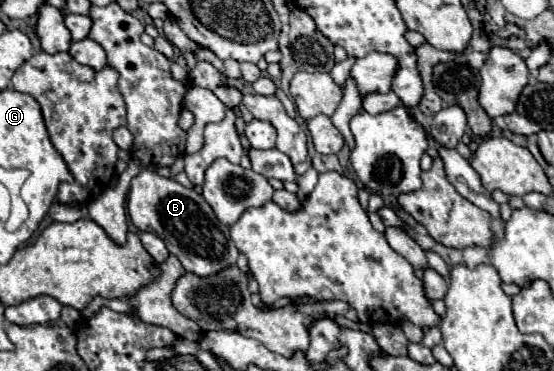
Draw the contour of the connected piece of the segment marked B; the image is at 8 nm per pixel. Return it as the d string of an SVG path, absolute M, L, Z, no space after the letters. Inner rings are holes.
M143 169L137 177L133 177L127 197L127 211L133 225L139 231L145 231L147 227L159 235L169 253L177 255L183 269L189 273L205 277L237 261L239 251L231 239L229 227L219 223L211 205L197 191L187 189L173 179L161 177L153 169Z

